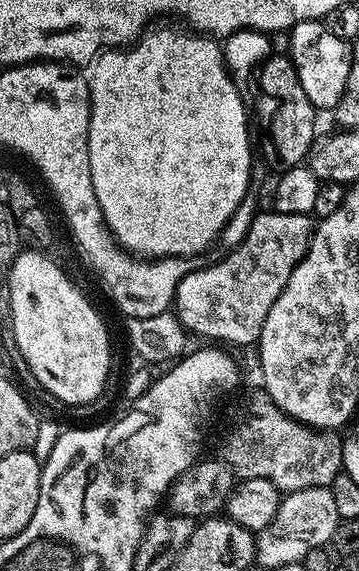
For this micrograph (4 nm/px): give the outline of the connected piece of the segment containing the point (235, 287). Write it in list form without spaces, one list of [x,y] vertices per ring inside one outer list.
[[[263,211],[255,212],[252,223],[244,235],[244,239],[240,244],[233,246],[233,248],[229,250],[230,254],[228,254],[223,261],[218,261],[215,265],[208,266],[207,269],[195,268],[181,283],[179,283],[178,293],[174,297],[176,314],[182,322],[184,329],[189,331],[191,334],[200,333],[204,337],[211,337],[211,339],[214,340],[211,342],[224,343],[220,341],[227,341],[230,345],[253,346],[255,342],[257,342],[260,331],[264,327],[264,319],[268,319],[268,311],[272,311],[272,303],[276,303],[276,299],[280,299],[280,291],[284,291],[284,287],[288,283],[288,279],[292,279],[292,271],[296,271],[296,267],[304,259],[306,249],[310,245],[310,238],[312,236],[312,221],[307,215],[284,215],[283,213],[276,213],[273,211],[267,211],[267,213],[262,212]]]

